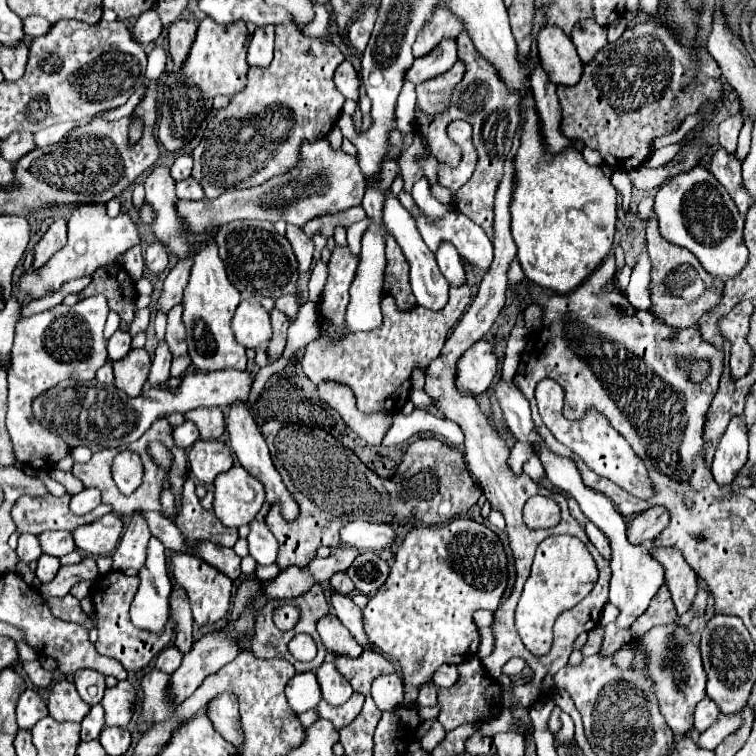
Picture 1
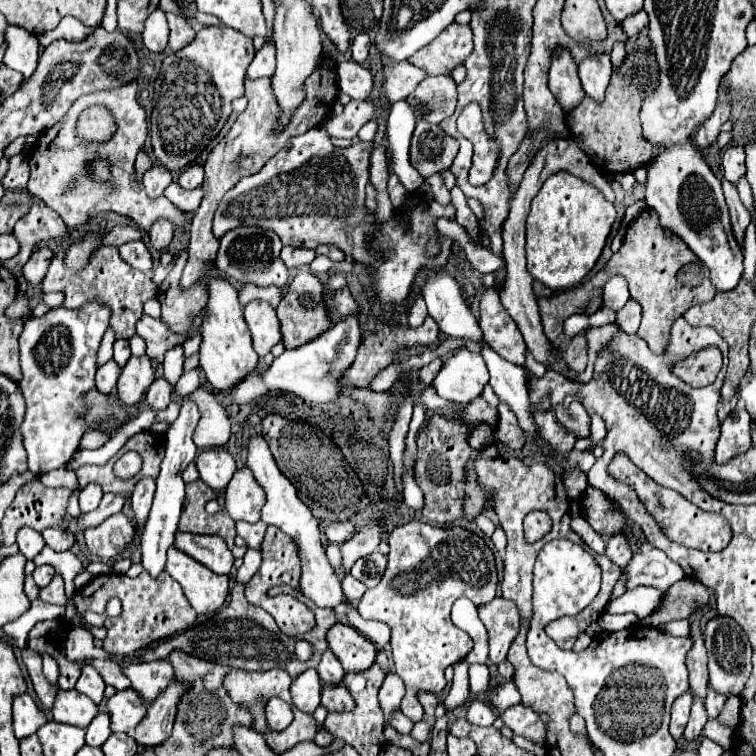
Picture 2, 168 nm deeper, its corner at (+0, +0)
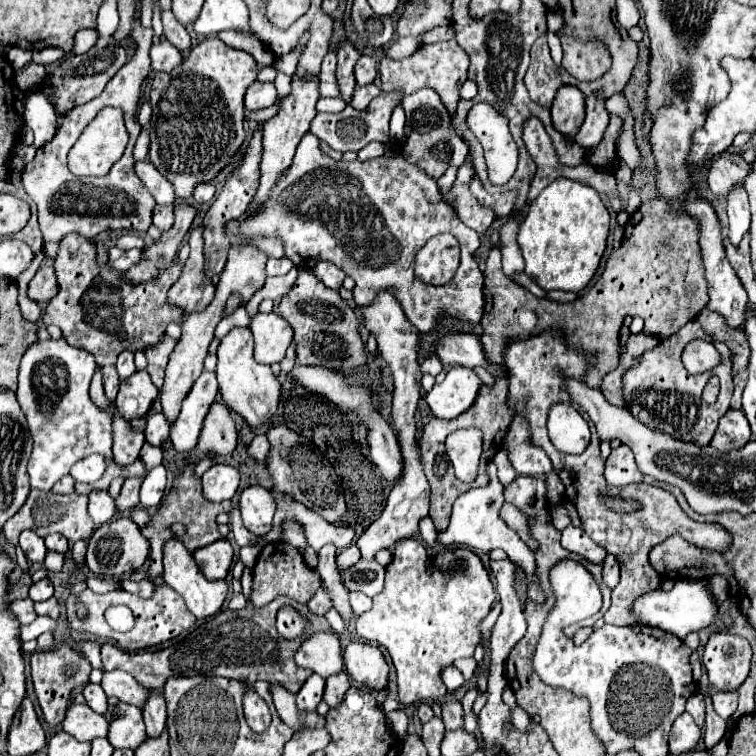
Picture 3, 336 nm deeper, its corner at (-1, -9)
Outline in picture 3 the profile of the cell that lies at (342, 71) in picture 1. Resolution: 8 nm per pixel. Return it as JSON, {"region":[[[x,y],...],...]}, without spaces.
{"region":[[[370,84],[370,86],[360,86],[360,88],[356,88],[350,106],[354,106],[356,110],[366,110],[368,104],[370,104],[370,100],[376,98],[378,94],[380,94],[380,88],[374,86],[374,84]]]}

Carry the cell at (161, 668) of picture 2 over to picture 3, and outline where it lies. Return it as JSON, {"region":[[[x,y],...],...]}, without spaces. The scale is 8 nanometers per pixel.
{"region":[[[152,694],[146,702],[144,714],[144,724],[146,724],[146,734],[148,738],[158,738],[166,726],[166,702],[162,702],[160,694]]]}

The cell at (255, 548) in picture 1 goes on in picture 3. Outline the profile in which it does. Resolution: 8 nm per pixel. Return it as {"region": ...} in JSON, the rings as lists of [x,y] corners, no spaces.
{"region":[[[238,506],[232,508],[232,514],[230,514],[230,526],[232,526],[232,534],[234,534],[234,540],[236,540],[238,546],[248,546],[248,544],[254,544],[254,542],[258,540],[258,536],[250,534],[250,532],[244,528]]]}

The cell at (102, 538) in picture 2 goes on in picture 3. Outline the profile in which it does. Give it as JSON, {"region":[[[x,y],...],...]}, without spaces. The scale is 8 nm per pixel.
{"region":[[[120,516],[94,530],[94,534],[88,542],[86,564],[98,576],[122,576],[122,574],[140,570],[148,558],[148,552],[150,552],[150,544],[144,538],[144,534],[140,532],[140,528],[128,516]]]}

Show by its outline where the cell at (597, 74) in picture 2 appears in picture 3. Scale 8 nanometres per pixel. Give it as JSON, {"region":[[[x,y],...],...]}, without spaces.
{"region":[[[586,98],[586,120],[574,140],[584,148],[592,150],[600,144],[606,128],[608,128],[608,112],[604,108],[604,102],[598,102],[598,98]]]}

